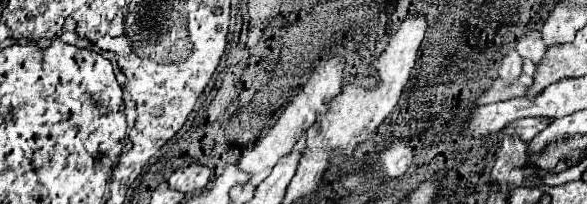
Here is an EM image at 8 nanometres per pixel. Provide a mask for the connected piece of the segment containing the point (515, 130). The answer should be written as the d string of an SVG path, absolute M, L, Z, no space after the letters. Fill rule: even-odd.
M522 118L522 120L510 124L508 128L504 128L500 134L502 136L506 136L506 134L508 136L518 136L518 138L522 138L524 144L528 144L548 122L552 122L552 120L546 120L546 118Z

